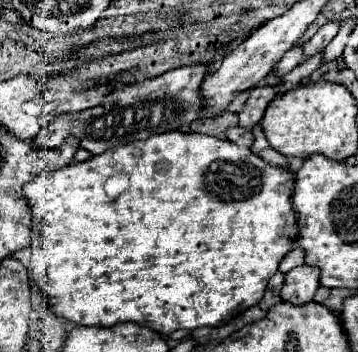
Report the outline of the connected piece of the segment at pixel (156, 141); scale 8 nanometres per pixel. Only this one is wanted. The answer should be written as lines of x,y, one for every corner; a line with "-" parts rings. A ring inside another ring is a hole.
162,133
152,135
146,141
136,141
118,149
110,149
102,155
90,157
84,163
72,163
64,169
42,173
24,185
24,197
32,209
32,261
30,273
38,285
42,296
47,299
48,307
58,317
68,319
76,325
102,325
110,327
122,321
134,321
146,325
148,329
170,335
176,329
198,329
198,327
220,327
230,319
238,317
246,309
254,307
266,291
268,279
278,271
284,255
294,247
294,235
298,233
298,225
292,211
292,189
294,175
286,169
272,167
254,155
250,149
232,145
230,141
222,141
218,137
202,135
202,133
-
116,173
126,173
130,177
130,189
120,197
110,199
104,191
104,183
108,177

